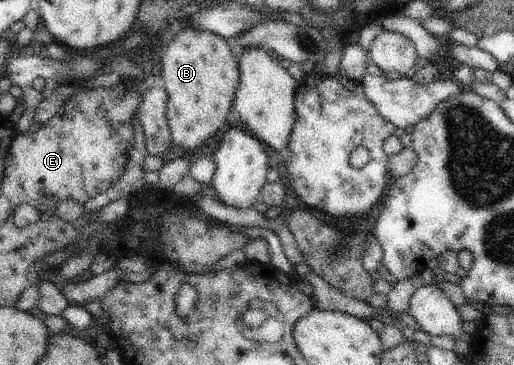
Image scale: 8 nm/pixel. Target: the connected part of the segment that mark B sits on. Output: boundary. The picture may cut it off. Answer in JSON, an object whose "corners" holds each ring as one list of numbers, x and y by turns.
{"corners":[[184,25,178,34,170,40,162,54,162,78,168,93,167,117,171,130,172,145,184,150,201,147,205,140,214,136,218,130,226,130,226,115,232,108,237,88,239,87,239,58,232,52,229,41,209,30,202,30,192,25]]}

